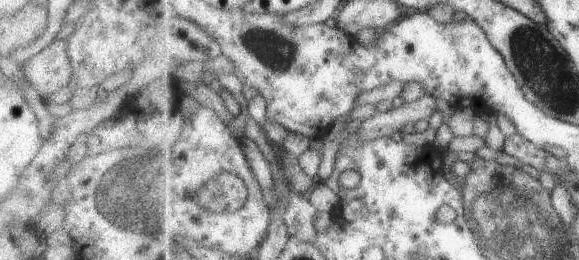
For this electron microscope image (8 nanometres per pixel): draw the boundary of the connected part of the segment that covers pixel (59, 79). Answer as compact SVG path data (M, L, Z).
M52 42L42 52L26 60L22 68L22 72L42 96L56 92L58 88L66 86L72 76L72 64L66 54L66 42Z

